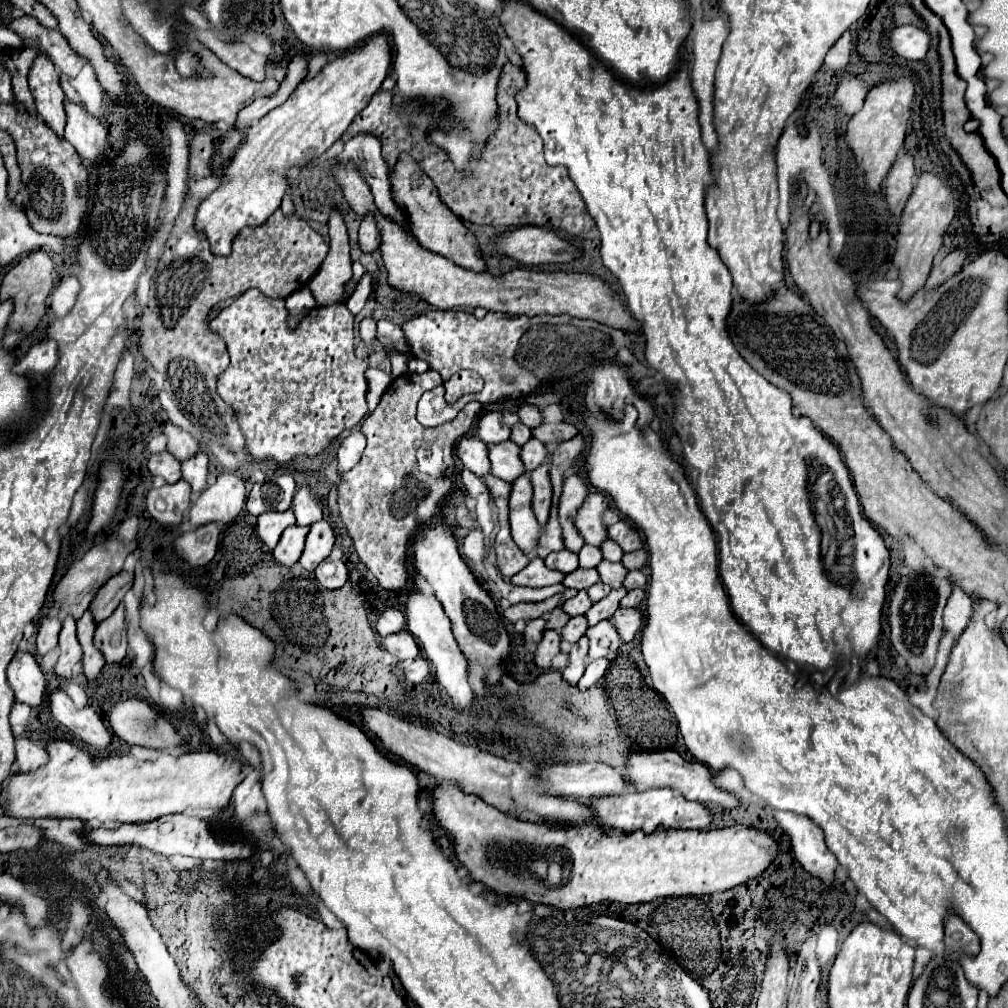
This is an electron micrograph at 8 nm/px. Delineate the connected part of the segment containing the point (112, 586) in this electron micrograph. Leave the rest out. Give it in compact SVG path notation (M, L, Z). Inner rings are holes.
M121 571L117 575L113 575L93 597L93 603L89 605L89 611L93 611L93 621L101 623L105 621L115 607L123 601L123 595L129 591L129 587L133 585L133 575Z

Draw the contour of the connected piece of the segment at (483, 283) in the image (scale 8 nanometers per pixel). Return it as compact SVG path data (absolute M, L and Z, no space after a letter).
M339 165L335 169L335 177L343 187L345 199L349 205L363 217L367 213L375 213L377 227L381 227L381 251L383 261L389 273L389 283L417 293L421 299L431 303L437 309L473 309L473 307L485 307L491 311L503 311L511 315L571 315L577 319L593 319L597 323L635 331L635 319L631 319L629 311L623 307L621 299L599 279L593 275L579 275L579 273L535 273L535 271L523 271L513 269L511 273L503 277L493 277L491 273L473 273L467 269L457 267L453 261L435 255L427 249L423 249L413 235L409 235L403 227L397 223L381 217L379 211L375 211L373 197L369 193L367 183L359 175L359 171L349 165Z

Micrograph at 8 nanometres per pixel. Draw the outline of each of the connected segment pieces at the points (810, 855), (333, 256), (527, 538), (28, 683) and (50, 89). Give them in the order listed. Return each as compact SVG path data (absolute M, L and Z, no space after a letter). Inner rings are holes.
M775 811L777 823L791 837L795 859L825 885L831 885L837 869L837 857L827 849L823 831L807 819L807 815L793 815L793 811Z
M331 207L329 215L329 237L331 249L325 257L319 273L309 281L309 289L317 305L333 305L345 301L343 285L351 279L351 257L349 257L349 237L343 215L337 207Z
M521 475L511 489L509 497L509 523L515 543L521 547L523 553L531 555L537 549L537 539L541 535L541 525L533 515L533 485L529 483L527 475Z
M17 651L7 667L7 681L15 691L17 703L39 707L45 693L45 677L31 653Z
M37 57L29 71L29 87L43 121L63 137L65 133L65 93L59 87L59 73L45 57Z

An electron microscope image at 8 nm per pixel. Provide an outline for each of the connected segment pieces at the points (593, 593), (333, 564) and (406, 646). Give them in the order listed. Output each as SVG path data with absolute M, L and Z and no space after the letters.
M599 581L599 583L595 583L593 587L589 587L587 593L589 593L589 599L591 599L591 601L599 601L599 599L603 599L603 597L607 597L607 595L611 593L611 587Z
M327 557L315 569L315 577L325 589L339 589L347 581L347 565L343 561L333 561L331 557Z
M399 631L395 635L389 635L383 639L385 649L395 655L399 661L413 661L421 655L421 649L417 645L417 641L413 639L413 635L409 635L409 631Z

